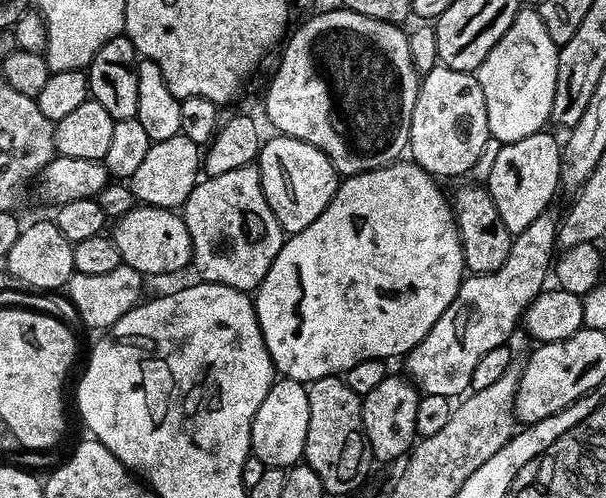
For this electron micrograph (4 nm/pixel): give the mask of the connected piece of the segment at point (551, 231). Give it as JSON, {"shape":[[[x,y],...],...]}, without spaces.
{"shape":[[[551,216],[535,218],[527,230],[513,236],[507,262],[503,262],[499,270],[466,275],[456,298],[443,310],[439,322],[435,322],[429,333],[404,357],[408,379],[424,395],[464,397],[470,391],[471,374],[475,374],[479,358],[483,358],[487,350],[495,350],[495,346],[510,343],[509,335],[519,328],[525,307],[542,292],[546,287],[545,279],[548,281],[551,276],[558,226],[558,221]]]}

